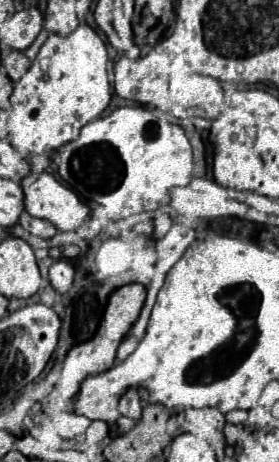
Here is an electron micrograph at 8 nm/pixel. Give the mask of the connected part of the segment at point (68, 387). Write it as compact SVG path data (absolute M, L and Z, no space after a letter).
M128 283L128 285L120 285L116 287L110 295L108 295L108 305L100 317L100 323L96 327L96 333L74 345L66 359L64 359L64 365L62 365L62 373L60 373L60 381L56 383L56 389L54 393L64 399L64 401L70 401L72 395L78 393L80 389L80 383L88 377L88 375L94 375L94 373L102 373L106 369L110 369L114 365L114 359L116 359L116 351L118 351L118 345L120 341L124 339L124 335L132 329L134 321L138 319L140 315L140 309L146 301L146 287L140 285L140 283Z

